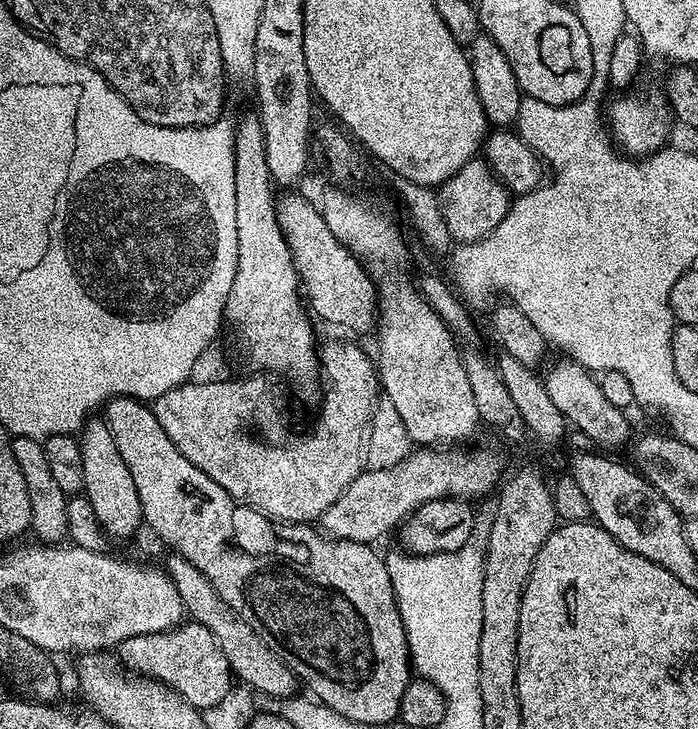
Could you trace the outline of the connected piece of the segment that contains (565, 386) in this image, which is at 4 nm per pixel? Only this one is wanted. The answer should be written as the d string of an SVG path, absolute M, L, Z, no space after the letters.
M559 358L548 368L548 373L543 373L542 379L546 386L546 394L554 401L554 406L564 416L569 425L572 424L584 436L589 436L596 444L601 444L601 449L620 448L628 439L633 439L632 432L628 429L628 420L625 409L610 406L606 402L606 394L602 394L600 381L588 369L580 365L576 360Z

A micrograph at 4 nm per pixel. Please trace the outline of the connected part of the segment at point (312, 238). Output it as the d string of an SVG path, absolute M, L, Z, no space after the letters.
M281 195L276 202L276 213L278 226L290 246L302 296L311 315L317 321L325 320L348 332L371 333L378 324L376 284L360 259L345 244L338 242L334 234L330 234L330 226L326 226L326 218L319 207L304 196Z

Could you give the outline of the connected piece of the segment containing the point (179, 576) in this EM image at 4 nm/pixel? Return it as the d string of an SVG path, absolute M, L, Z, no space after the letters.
M172 554L165 564L162 564L163 571L167 572L169 578L174 582L174 590L178 590L178 598L182 598L184 611L195 623L206 626L210 634L214 634L214 642L222 646L222 654L226 654L226 662L232 668L232 675L237 681L240 680L248 688L253 688L253 693L272 694L276 697L293 695L298 688L298 677L293 672L290 665L285 662L222 598L218 595L218 590L214 590L212 580L202 574L192 562L186 562L178 554Z

